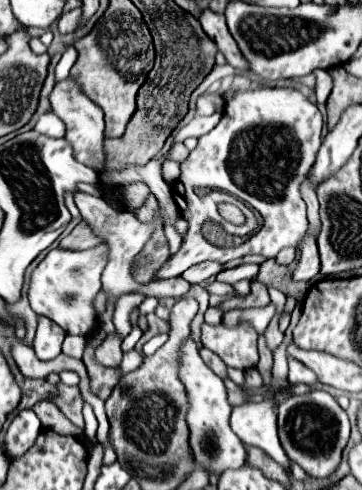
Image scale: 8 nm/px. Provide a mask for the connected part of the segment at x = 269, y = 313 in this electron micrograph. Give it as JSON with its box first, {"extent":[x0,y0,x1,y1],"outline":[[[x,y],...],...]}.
{"extent":[224,302,276,332],"outline":[[[270,302],[262,308],[246,308],[246,310],[230,310],[224,314],[224,322],[228,326],[234,326],[236,322],[250,322],[258,332],[264,332],[272,316],[276,314],[276,306]]]}

